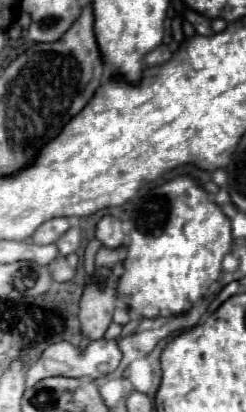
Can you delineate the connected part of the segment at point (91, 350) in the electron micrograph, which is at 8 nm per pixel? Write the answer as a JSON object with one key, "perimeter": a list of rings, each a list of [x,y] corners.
{"perimeter":[[[101,339],[101,341],[91,341],[87,345],[85,351],[81,351],[79,347],[71,345],[69,341],[59,341],[51,347],[47,347],[43,351],[43,355],[31,365],[31,369],[27,371],[27,387],[33,387],[35,383],[39,383],[39,379],[47,379],[47,377],[105,377],[109,373],[113,373],[117,369],[117,365],[121,363],[121,349],[117,339]]]}

